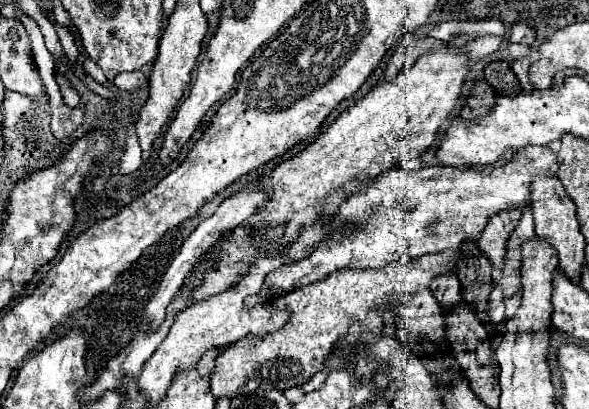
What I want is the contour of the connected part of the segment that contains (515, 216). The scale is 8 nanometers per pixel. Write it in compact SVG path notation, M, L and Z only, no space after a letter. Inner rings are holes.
M499 211L489 219L485 225L485 231L479 237L479 249L491 259L495 267L503 265L503 255L505 255L505 241L515 229L517 221L521 217L521 211Z

